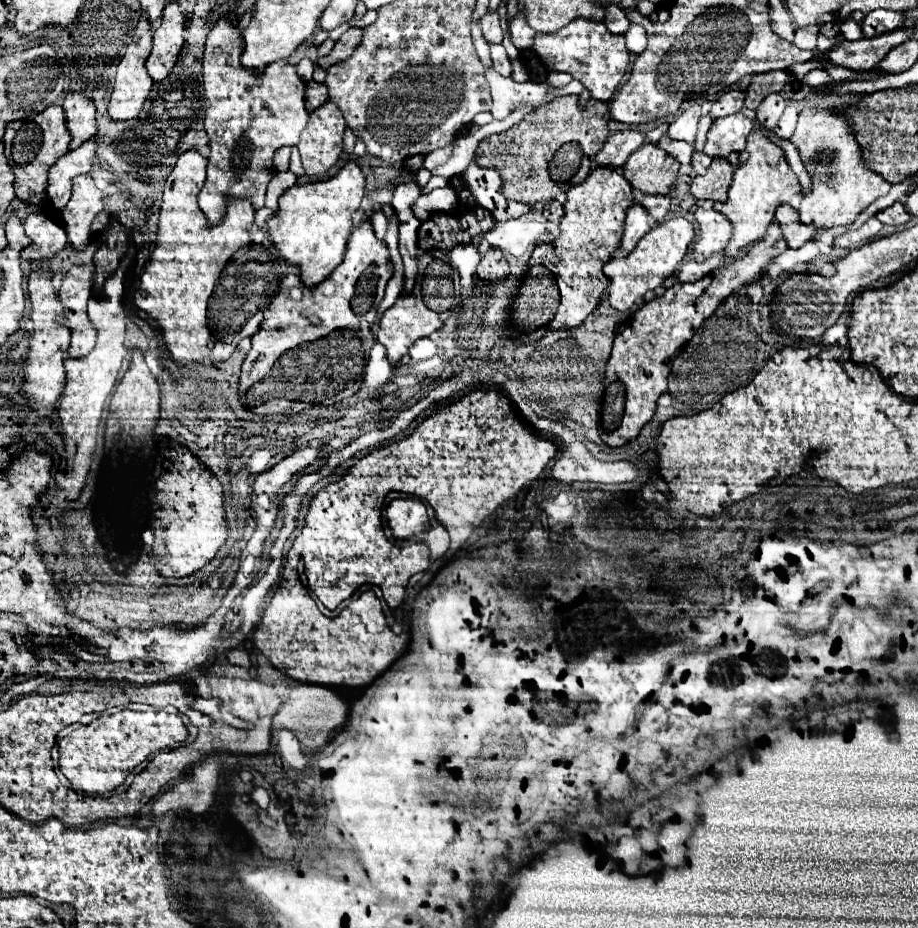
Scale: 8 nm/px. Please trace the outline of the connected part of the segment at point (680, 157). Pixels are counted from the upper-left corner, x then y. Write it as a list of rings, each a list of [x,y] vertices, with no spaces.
[[[666,135],[660,139],[658,147],[662,147],[668,155],[672,155],[676,161],[688,165],[692,161],[692,155],[694,155],[694,145],[686,143],[686,141],[670,141]]]

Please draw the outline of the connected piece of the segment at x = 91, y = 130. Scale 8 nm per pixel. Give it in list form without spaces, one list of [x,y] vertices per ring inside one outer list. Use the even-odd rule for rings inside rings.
[[[68,93],[64,97],[64,115],[66,115],[66,127],[72,135],[70,151],[78,149],[82,143],[94,137],[96,133],[96,107],[92,99],[84,97],[82,93]]]

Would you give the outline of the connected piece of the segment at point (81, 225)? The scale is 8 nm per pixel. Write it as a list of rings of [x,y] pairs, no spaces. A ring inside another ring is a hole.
[[[82,175],[74,179],[72,185],[72,199],[62,209],[62,227],[68,235],[68,243],[76,251],[84,251],[90,245],[90,225],[94,217],[102,211],[104,201],[102,201],[102,191],[94,185],[90,175]]]

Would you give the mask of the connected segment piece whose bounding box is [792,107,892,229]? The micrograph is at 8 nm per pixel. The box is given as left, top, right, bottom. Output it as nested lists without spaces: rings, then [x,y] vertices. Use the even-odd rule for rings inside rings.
[[[830,107],[818,111],[804,109],[798,117],[798,129],[792,139],[792,143],[798,145],[802,161],[812,173],[814,183],[812,193],[802,197],[798,207],[798,215],[804,225],[814,225],[816,229],[852,225],[860,211],[890,191],[892,185],[888,181],[882,181],[882,177],[866,169],[866,163],[858,157],[858,143],[850,133],[850,125],[846,125],[842,117],[834,117]],[[814,157],[822,157],[822,161],[814,161]]]

